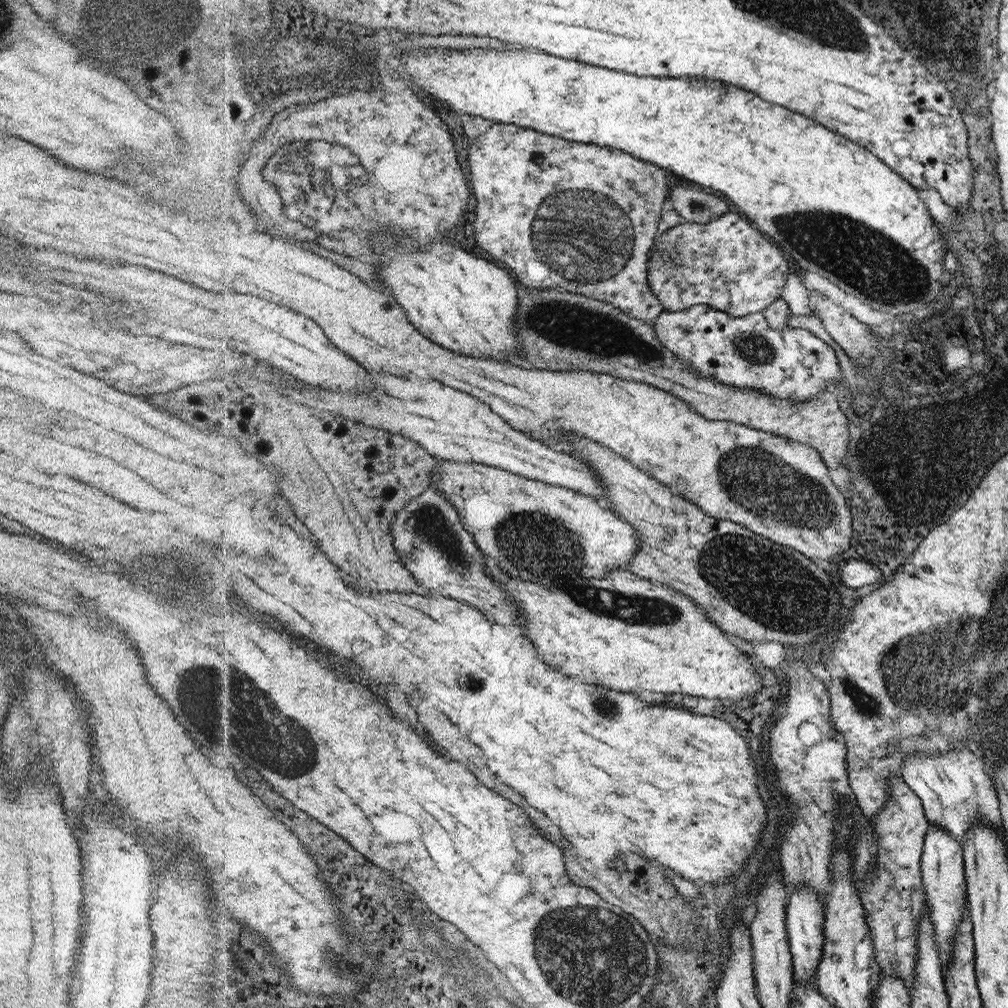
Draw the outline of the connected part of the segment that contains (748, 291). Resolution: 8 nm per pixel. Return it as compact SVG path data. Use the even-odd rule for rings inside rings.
M731 211L706 224L682 221L667 229L656 241L652 266L648 267L652 290L670 312L680 312L698 305L712 305L733 316L746 316L766 309L774 299L781 296L788 273L788 262L784 260L782 252L772 246L762 232Z

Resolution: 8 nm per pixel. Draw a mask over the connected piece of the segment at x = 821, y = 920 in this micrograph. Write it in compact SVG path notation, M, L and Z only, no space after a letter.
M801 884L789 892L786 910L787 939L790 954L794 959L795 982L809 982L816 975L816 968L823 955L826 915L823 910L823 902L811 888Z

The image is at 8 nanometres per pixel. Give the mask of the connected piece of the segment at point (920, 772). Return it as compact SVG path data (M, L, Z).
M961 742L959 748L942 754L911 752L903 762L903 779L923 802L927 822L937 824L954 836L956 843L962 846L966 841L966 831L971 824L983 820L998 831L1004 831L1001 802L996 786L987 771L982 759L978 758L967 743Z

